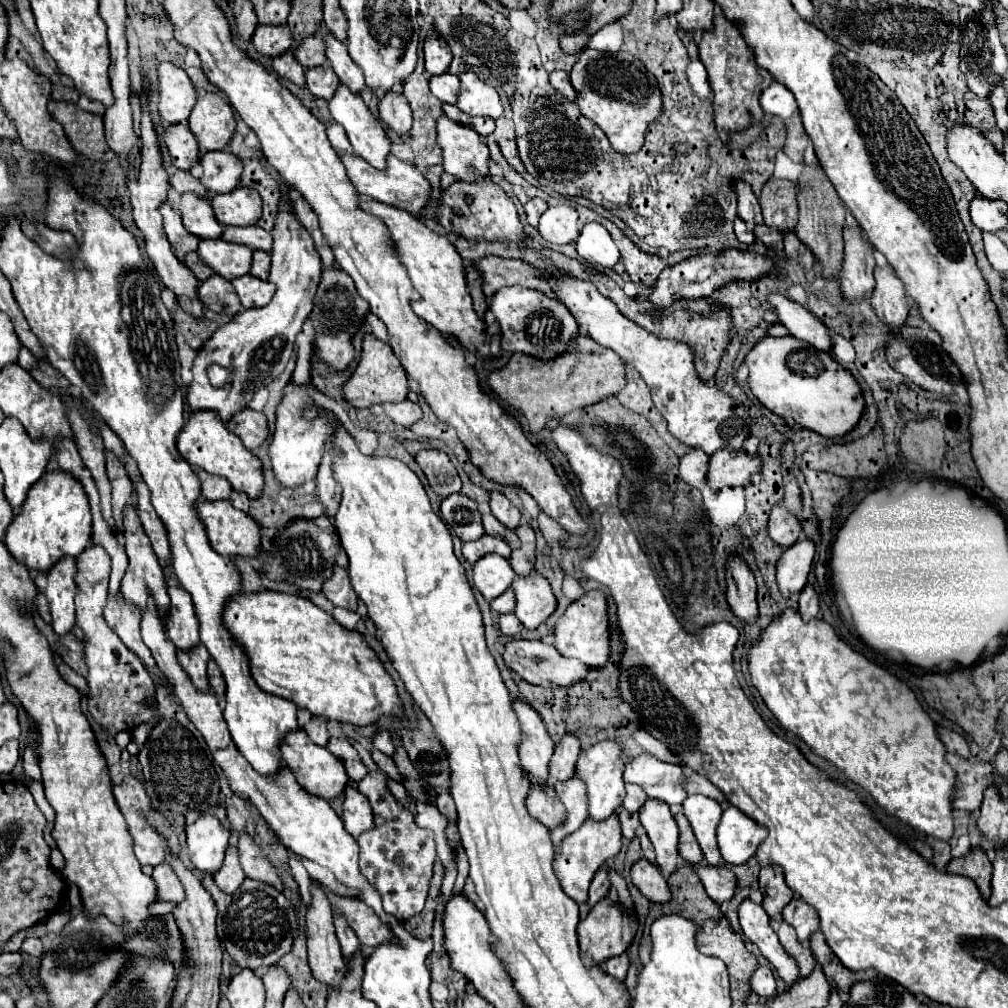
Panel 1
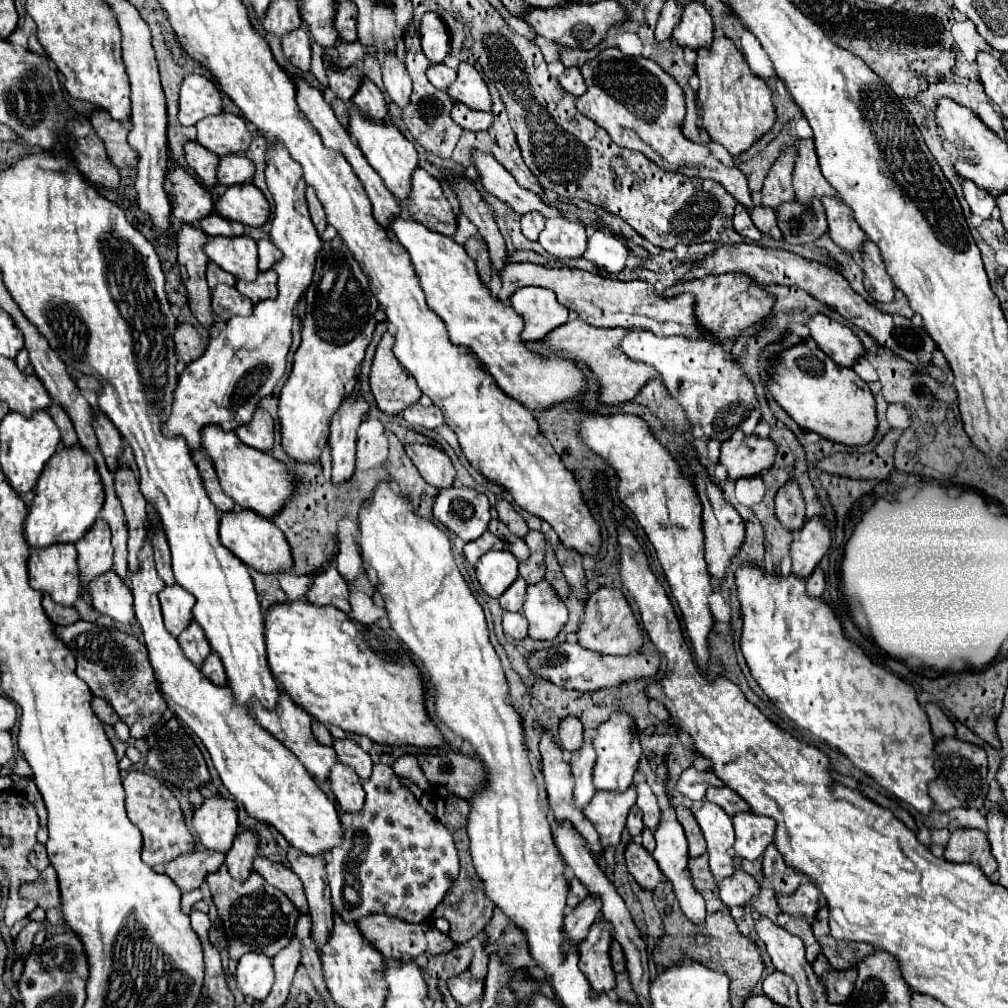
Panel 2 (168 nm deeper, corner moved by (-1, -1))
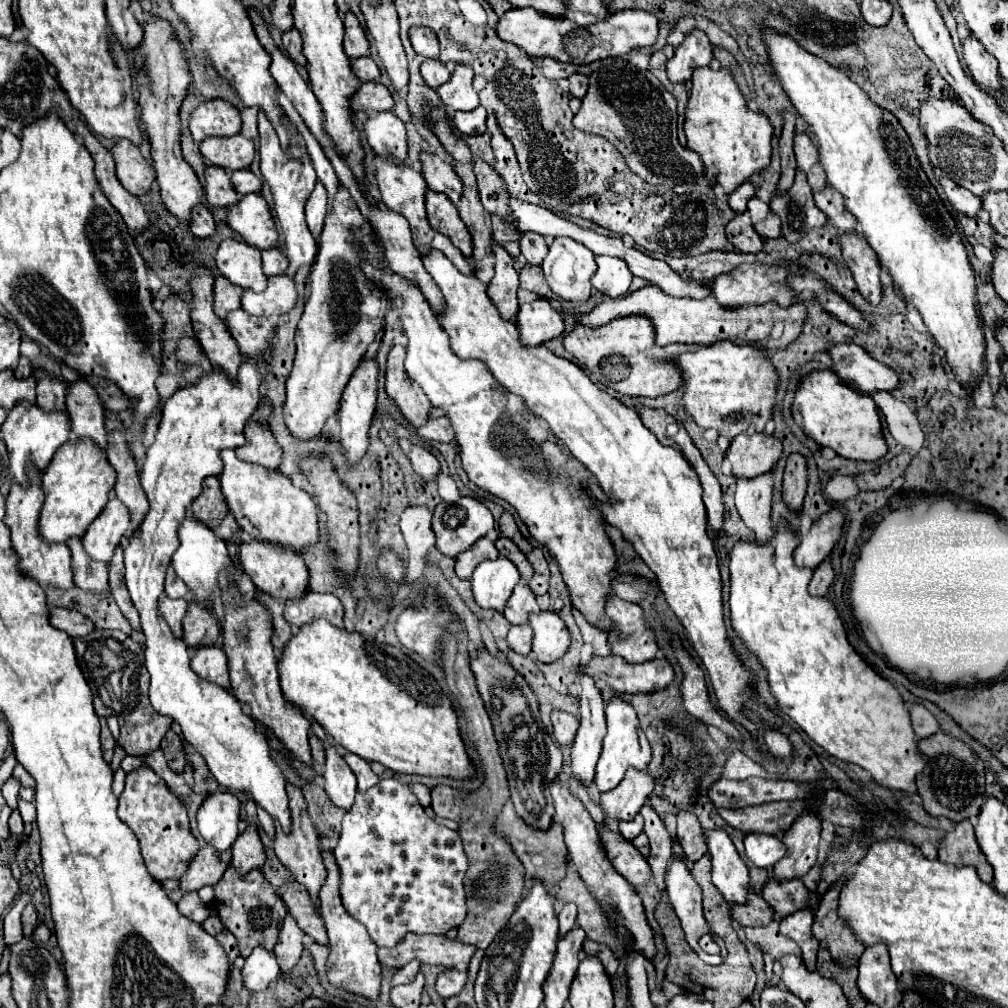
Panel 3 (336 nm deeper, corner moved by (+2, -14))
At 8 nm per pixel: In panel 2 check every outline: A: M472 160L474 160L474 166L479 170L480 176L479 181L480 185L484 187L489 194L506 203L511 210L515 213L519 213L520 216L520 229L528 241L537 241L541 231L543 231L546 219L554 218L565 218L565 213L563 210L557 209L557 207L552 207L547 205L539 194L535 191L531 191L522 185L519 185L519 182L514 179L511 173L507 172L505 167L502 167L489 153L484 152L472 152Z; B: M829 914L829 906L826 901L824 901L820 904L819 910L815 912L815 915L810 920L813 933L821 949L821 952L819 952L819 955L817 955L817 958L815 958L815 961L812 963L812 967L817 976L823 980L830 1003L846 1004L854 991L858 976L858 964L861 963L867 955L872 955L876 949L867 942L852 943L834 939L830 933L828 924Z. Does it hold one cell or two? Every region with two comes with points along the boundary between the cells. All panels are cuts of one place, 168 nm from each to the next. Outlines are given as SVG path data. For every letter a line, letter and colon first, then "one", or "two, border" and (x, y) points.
A: two, border (520, 216), (526, 212), (535, 211), (546, 218)
B: two, border (821, 951), (827, 961), (835, 968), (857, 966)

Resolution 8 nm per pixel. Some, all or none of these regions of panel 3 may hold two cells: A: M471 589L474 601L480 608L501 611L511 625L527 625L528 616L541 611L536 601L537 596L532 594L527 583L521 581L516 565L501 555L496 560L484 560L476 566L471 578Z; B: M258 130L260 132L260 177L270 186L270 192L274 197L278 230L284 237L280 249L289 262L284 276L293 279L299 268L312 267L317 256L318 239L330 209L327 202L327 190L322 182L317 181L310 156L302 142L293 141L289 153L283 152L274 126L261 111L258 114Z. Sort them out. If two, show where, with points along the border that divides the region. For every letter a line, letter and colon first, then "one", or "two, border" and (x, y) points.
A: two, border (520, 580), (513, 588), (502, 611)
B: two, border (317, 181), (304, 204), (306, 225), (310, 233), (317, 240)

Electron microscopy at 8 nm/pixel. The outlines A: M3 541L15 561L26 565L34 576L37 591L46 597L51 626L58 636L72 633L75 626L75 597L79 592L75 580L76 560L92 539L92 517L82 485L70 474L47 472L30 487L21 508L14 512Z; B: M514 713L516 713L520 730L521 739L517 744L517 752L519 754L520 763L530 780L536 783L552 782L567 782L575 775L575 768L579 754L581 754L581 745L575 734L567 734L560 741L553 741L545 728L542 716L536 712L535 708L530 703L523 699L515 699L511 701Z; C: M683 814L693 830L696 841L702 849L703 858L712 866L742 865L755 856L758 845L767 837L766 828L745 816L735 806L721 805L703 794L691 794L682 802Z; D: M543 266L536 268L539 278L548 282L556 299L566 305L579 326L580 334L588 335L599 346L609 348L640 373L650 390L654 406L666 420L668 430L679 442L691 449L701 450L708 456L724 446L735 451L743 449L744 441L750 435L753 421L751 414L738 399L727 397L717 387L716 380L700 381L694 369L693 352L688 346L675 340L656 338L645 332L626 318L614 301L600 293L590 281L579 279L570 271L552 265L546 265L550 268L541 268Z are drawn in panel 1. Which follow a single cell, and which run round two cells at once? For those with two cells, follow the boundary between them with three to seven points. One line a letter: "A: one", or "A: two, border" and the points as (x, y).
A: two, border (76, 559), (65, 556), (46, 573), (38, 573), (34, 576)
B: two, border (556, 742), (548, 762), (548, 776), (550, 779)
C: two, border (724, 806), (715, 828), (715, 840), (722, 863)
D: one

